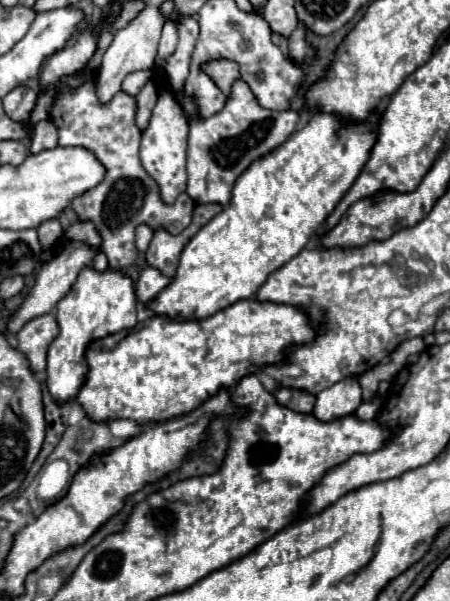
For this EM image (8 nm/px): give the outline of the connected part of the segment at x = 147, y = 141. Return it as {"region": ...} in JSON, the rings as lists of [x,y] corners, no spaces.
{"region":[[[162,89],[158,93],[156,107],[152,109],[148,127],[142,133],[142,145],[140,145],[140,159],[144,169],[158,181],[162,199],[166,203],[174,203],[176,197],[186,189],[186,141],[188,141],[188,119],[178,107],[178,101],[174,99],[172,91]]]}

